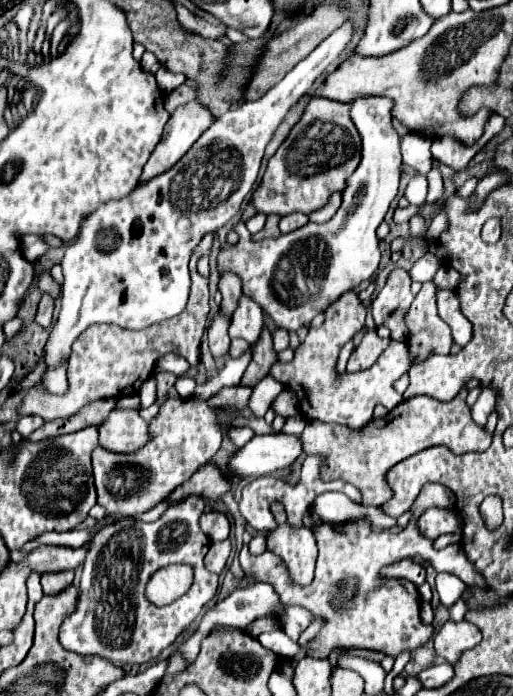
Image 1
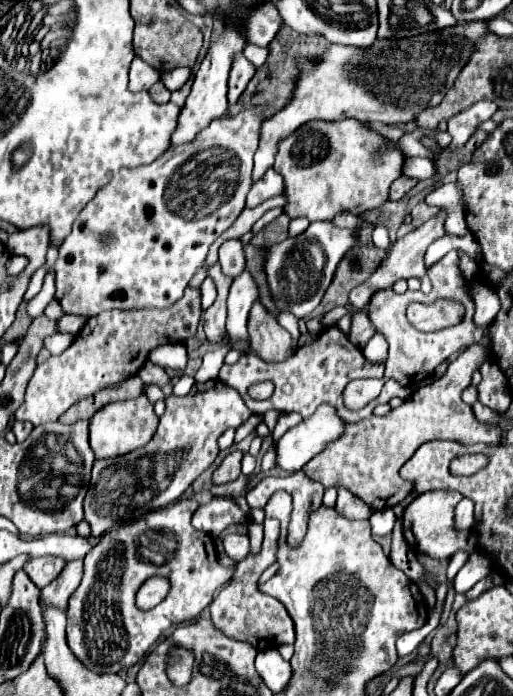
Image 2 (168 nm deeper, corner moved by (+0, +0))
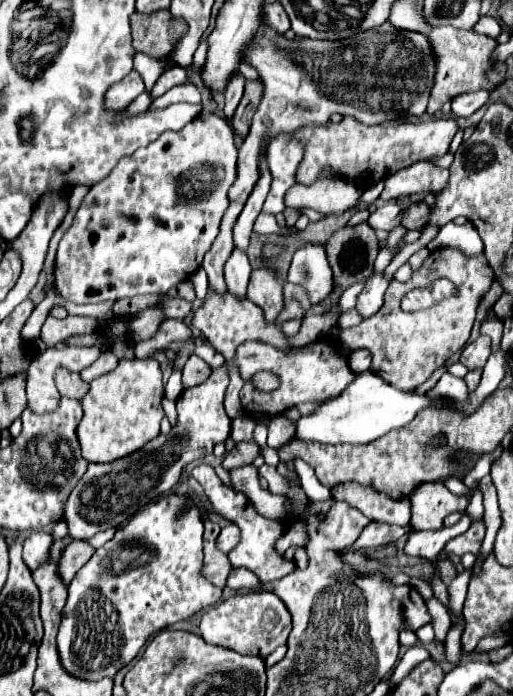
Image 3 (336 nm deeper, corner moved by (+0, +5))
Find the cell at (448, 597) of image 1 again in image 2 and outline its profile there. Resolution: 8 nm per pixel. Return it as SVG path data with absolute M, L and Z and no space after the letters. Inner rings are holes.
M472 553L468 557L468 561L464 563L464 567L454 577L454 589L456 589L456 593L470 591L488 573L490 573L490 561L484 555L480 555L480 553Z

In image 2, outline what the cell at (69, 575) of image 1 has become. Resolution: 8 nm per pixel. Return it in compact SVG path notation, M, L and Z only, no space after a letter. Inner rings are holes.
M36 557L24 563L24 571L38 589L44 589L50 581L54 581L60 575L64 565L66 561L62 557Z

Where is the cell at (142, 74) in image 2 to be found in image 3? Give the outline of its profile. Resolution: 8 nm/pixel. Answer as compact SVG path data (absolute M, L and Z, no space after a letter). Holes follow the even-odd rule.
M132 70L124 80L120 80L116 86L110 88L108 92L108 108L116 108L116 110L122 110L124 106L128 106L140 92L144 90L144 80L142 76Z

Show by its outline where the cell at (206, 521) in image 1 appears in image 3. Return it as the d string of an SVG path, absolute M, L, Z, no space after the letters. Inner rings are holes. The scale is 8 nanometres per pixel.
M200 464L192 470L192 476L200 480L210 504L212 504L212 512L216 514L222 514L226 520L234 522L240 530L242 530L242 540L240 544L232 550L232 554L228 554L232 566L244 566L248 570L252 570L262 582L270 582L270 580L278 580L282 578L284 574L288 574L292 568L294 568L294 562L286 562L282 558L282 554L278 554L272 546L272 542L276 542L276 538L280 534L284 534L284 526L280 526L278 522L274 520L268 520L268 518L262 518L256 510L254 510L254 504L240 492L236 492L234 488L230 486L224 486L222 480L216 476L214 468L208 466L208 464Z

